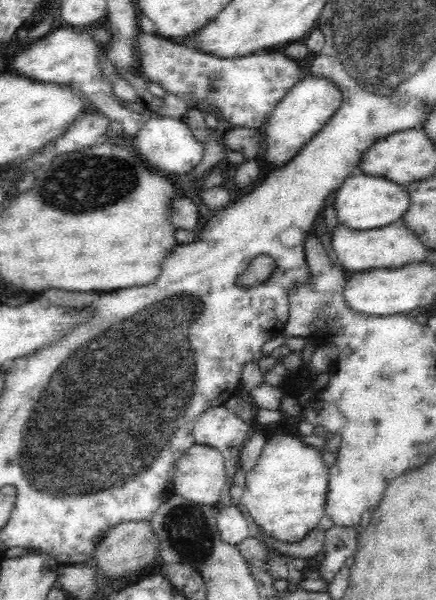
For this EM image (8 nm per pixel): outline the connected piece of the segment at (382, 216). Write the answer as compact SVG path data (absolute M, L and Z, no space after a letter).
M356 171L337 188L334 205L338 222L351 229L370 230L388 226L394 220L401 219L411 205L411 197L406 186L385 177Z

